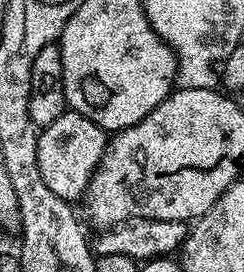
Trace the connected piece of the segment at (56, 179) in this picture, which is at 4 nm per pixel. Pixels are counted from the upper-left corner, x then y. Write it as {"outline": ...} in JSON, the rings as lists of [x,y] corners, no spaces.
{"outline":[[[66,109],[52,124],[48,124],[38,136],[38,167],[40,176],[44,176],[44,184],[56,192],[56,196],[67,200],[81,199],[98,165],[102,163],[102,155],[108,145],[107,131],[100,129],[88,116],[80,112]]]}

